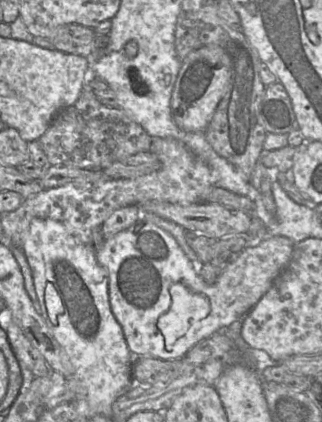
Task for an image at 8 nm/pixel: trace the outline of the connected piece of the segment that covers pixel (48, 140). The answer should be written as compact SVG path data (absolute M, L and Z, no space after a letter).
M85 82L77 101L55 116L38 142L50 165L103 170L116 161L149 152L152 137L122 109L101 104Z

